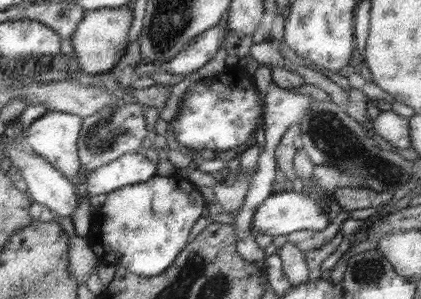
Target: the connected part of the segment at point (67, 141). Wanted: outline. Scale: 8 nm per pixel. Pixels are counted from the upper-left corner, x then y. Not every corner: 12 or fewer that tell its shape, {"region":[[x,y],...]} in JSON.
{"region":[[48,111],[24,129],[25,143],[75,184],[82,122]]}

